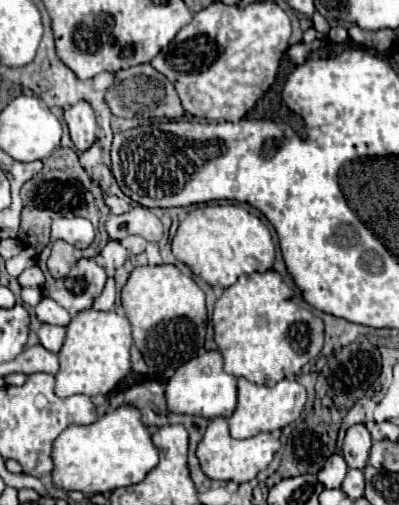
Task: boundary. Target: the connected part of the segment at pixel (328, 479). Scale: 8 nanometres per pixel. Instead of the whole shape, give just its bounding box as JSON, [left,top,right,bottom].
[318,455,346,489]

